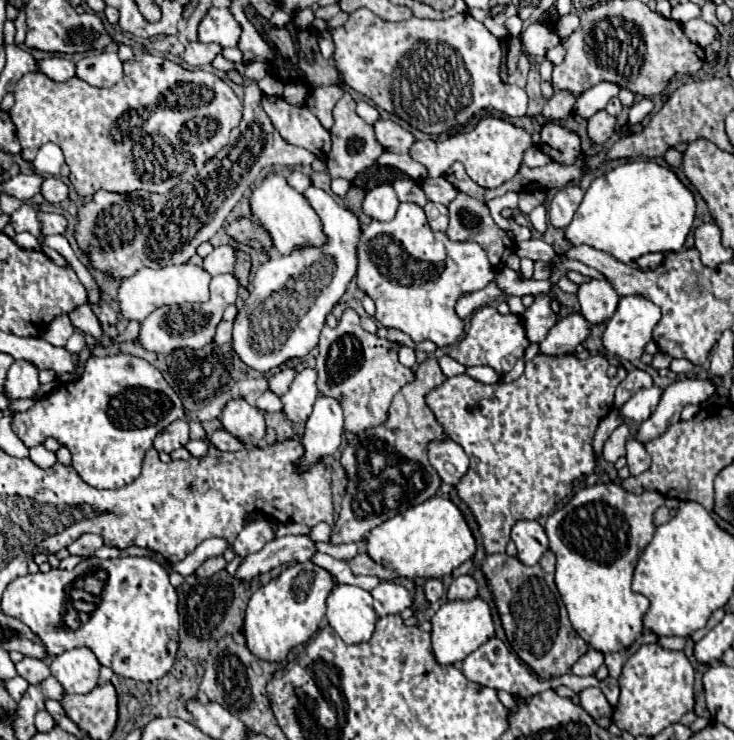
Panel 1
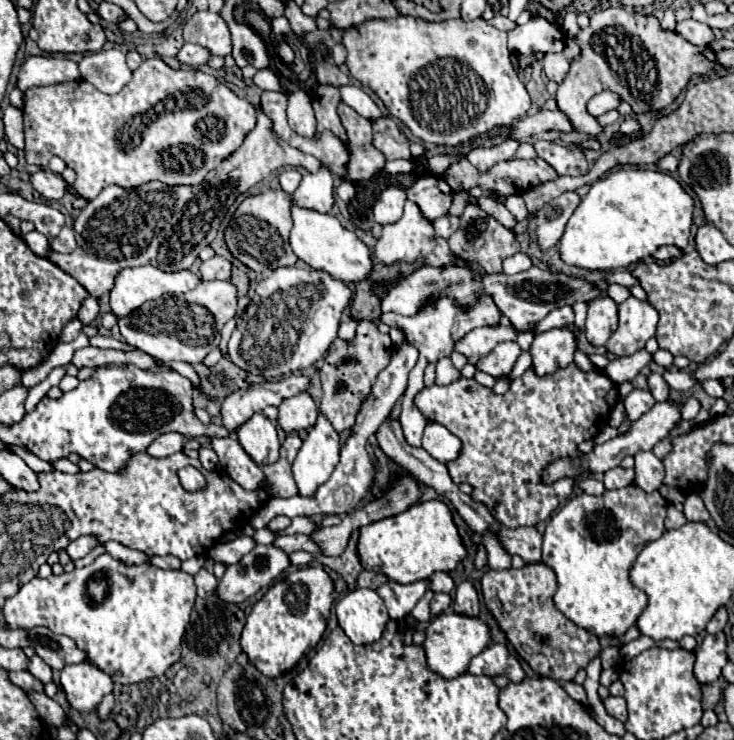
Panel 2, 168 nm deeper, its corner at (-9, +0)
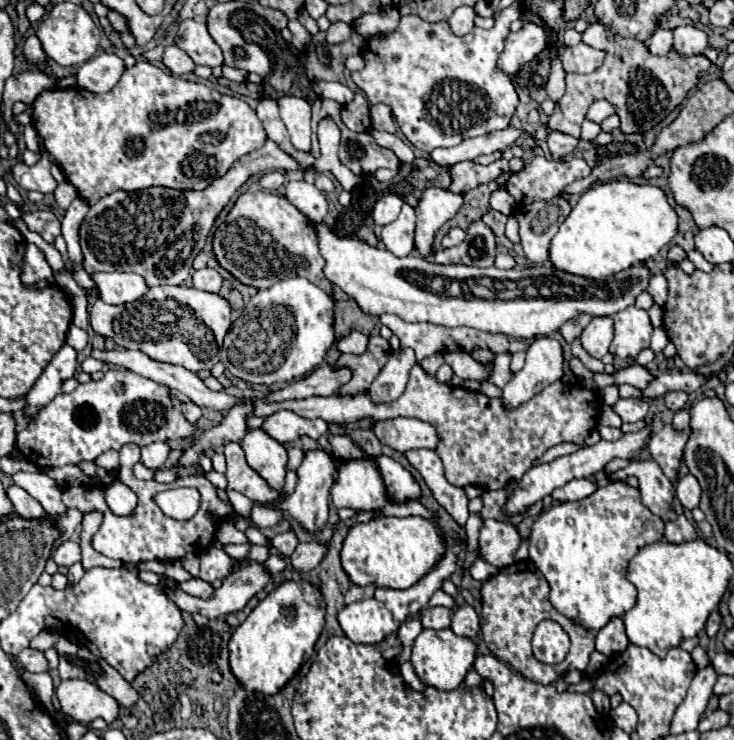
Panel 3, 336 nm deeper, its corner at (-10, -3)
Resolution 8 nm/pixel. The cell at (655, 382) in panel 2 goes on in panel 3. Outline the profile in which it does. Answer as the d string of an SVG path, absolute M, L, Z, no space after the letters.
M672 391L672 393L666 393L666 395L664 395L666 407L672 409L672 411L684 409L684 407L688 405L688 399L690 399L690 395L684 393L684 391Z

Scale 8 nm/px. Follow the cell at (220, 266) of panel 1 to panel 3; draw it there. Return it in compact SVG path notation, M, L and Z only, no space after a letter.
M200 269L192 273L192 283L196 289L200 291L208 291L208 293L218 293L222 287L222 277L218 275L218 271L214 269Z

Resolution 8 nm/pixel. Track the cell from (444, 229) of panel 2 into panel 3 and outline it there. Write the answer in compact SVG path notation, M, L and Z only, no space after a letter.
M452 227L452 229L442 237L442 245L444 245L444 247L456 247L456 245L462 243L464 237L466 237L466 233L464 233L462 229Z

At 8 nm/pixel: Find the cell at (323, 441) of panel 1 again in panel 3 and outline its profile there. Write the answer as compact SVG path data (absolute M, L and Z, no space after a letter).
M308 451L304 455L304 461L302 465L298 467L298 485L296 485L296 491L282 503L274 503L274 507L280 507L282 511L288 511L296 521L298 525L304 529L304 531L310 531L310 533L318 533L322 531L322 527L326 525L328 521L328 501L330 501L330 485L334 483L332 481L332 471L338 467L338 463L332 459L330 453L326 451Z

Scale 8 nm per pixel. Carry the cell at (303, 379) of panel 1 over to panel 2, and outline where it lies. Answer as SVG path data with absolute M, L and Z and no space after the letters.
M301 392L293 398L287 398L279 404L279 420L285 432L297 432L303 428L311 428L319 416L317 404L309 392Z

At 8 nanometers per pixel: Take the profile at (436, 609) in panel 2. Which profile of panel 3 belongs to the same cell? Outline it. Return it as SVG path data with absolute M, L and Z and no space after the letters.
M428 607L422 613L422 627L424 629L446 629L450 625L450 615L452 611L446 607Z

